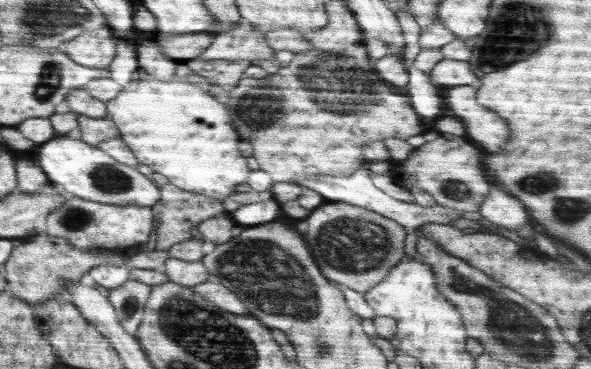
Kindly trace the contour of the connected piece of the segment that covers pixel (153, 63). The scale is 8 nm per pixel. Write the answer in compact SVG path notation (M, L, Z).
M144 37L138 41L136 45L136 53L138 53L138 63L140 67L156 77L156 79L170 79L176 71L176 63L168 57L164 57L162 53L158 53L156 43L150 37Z

